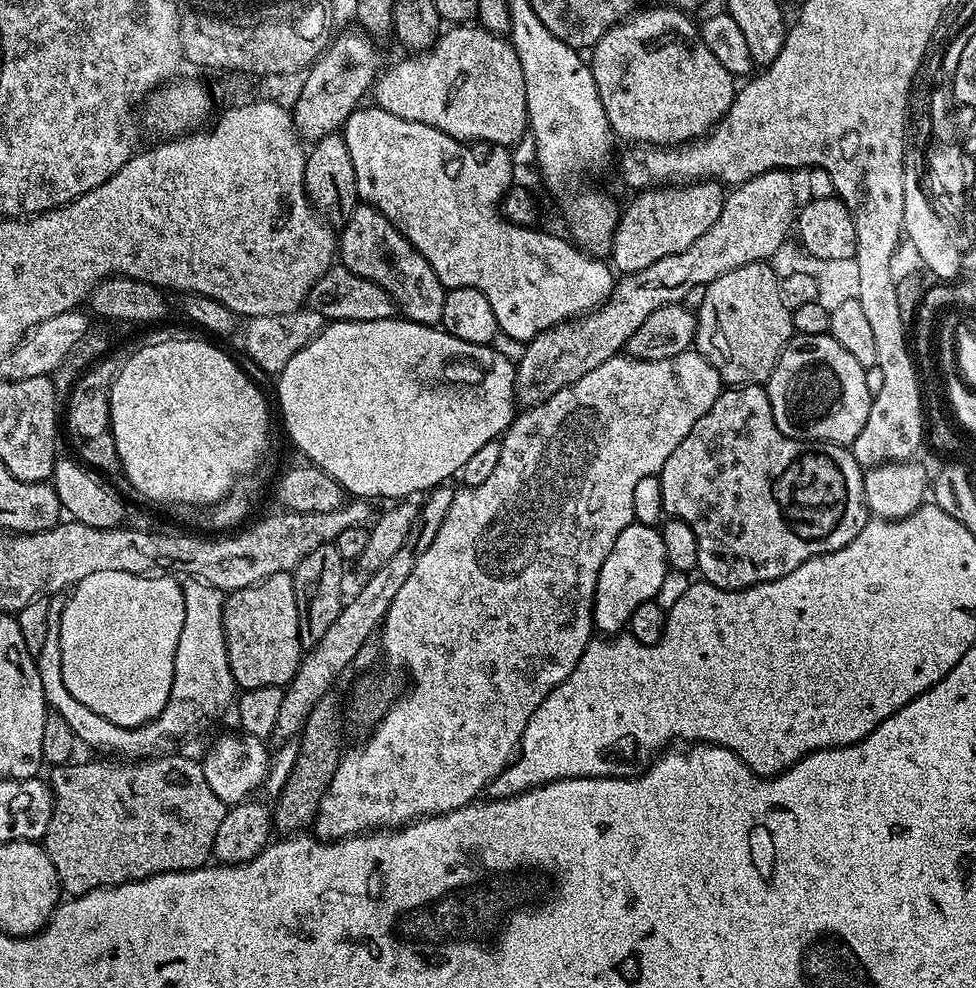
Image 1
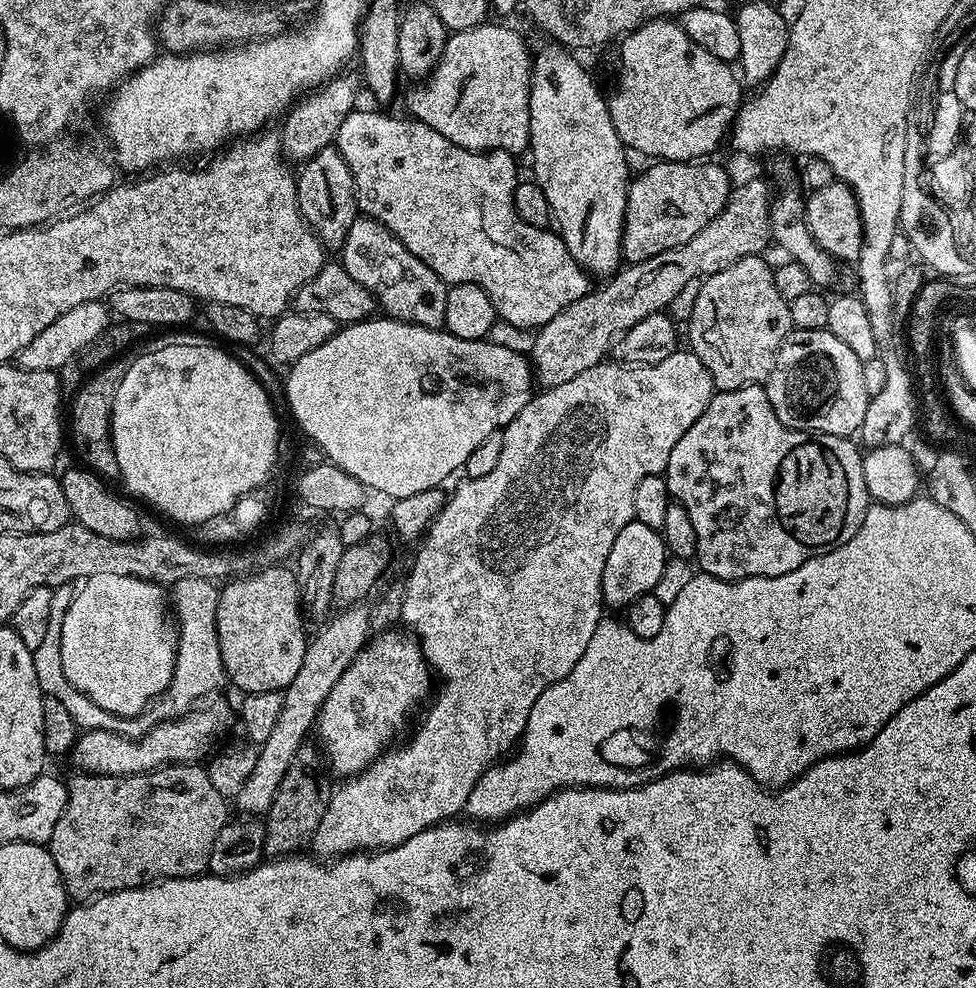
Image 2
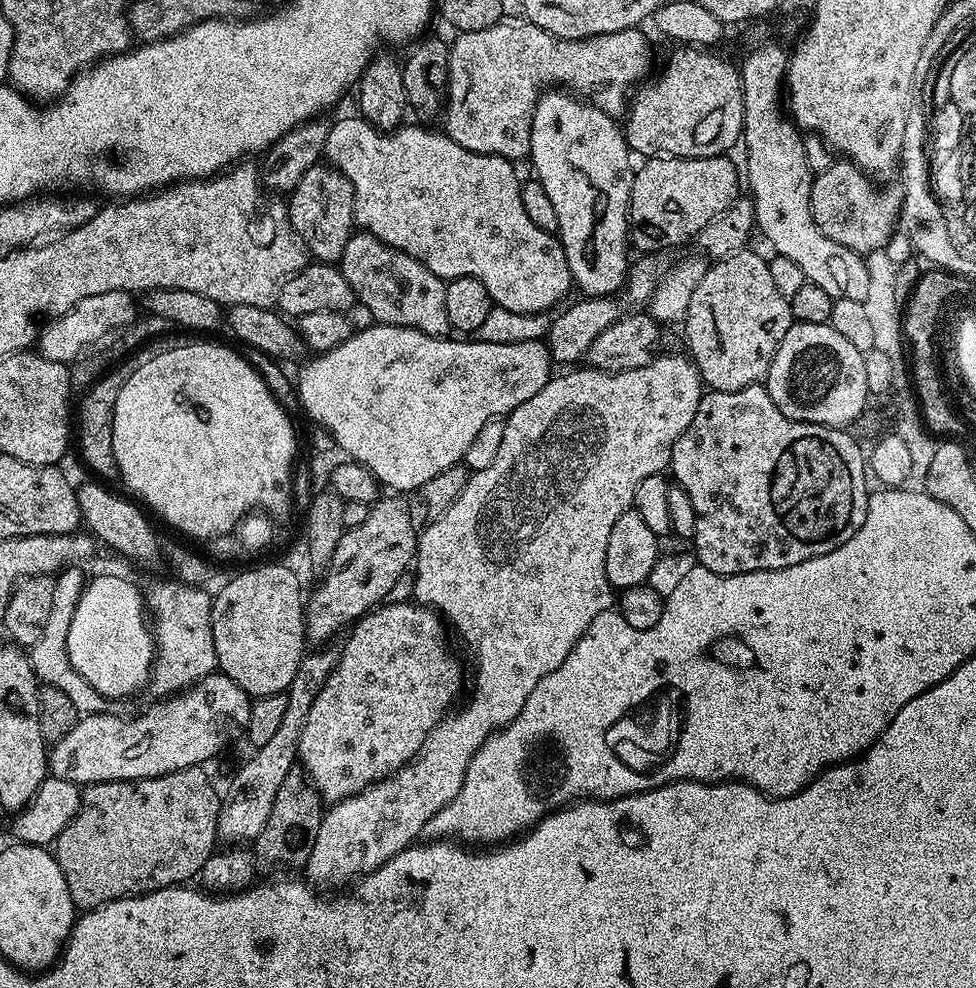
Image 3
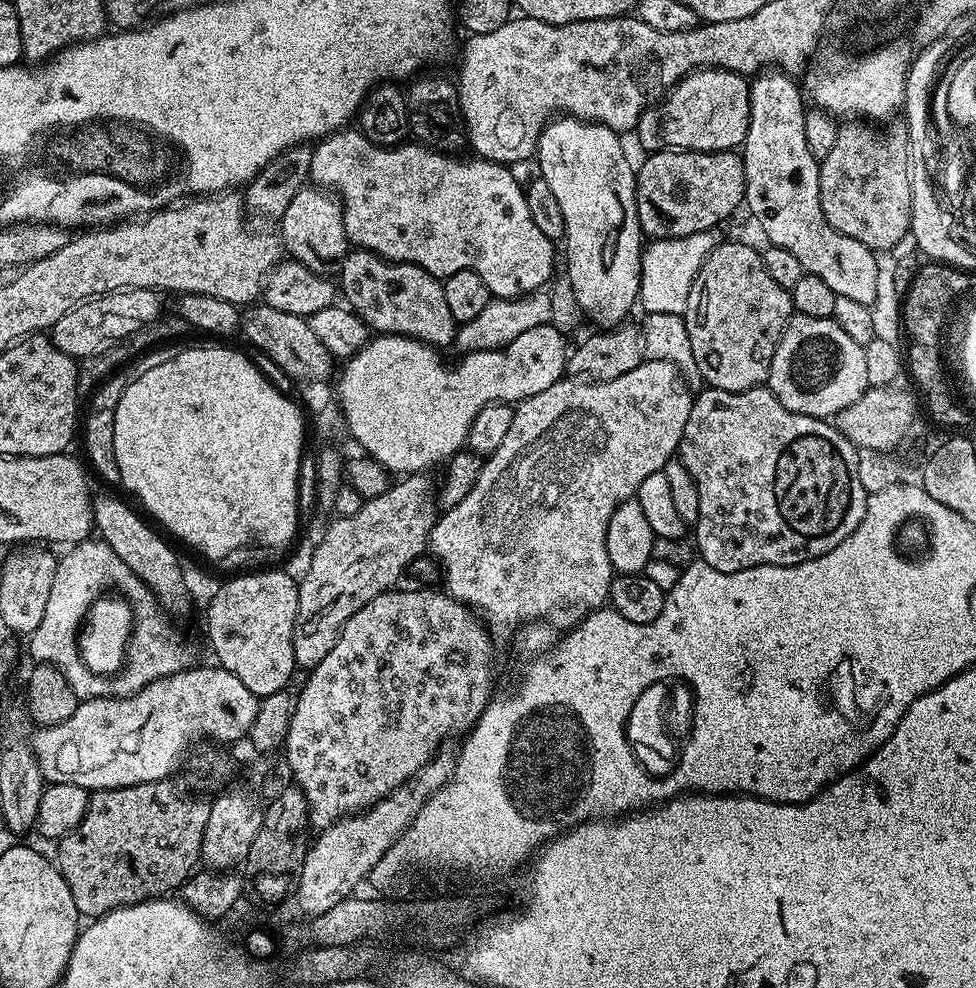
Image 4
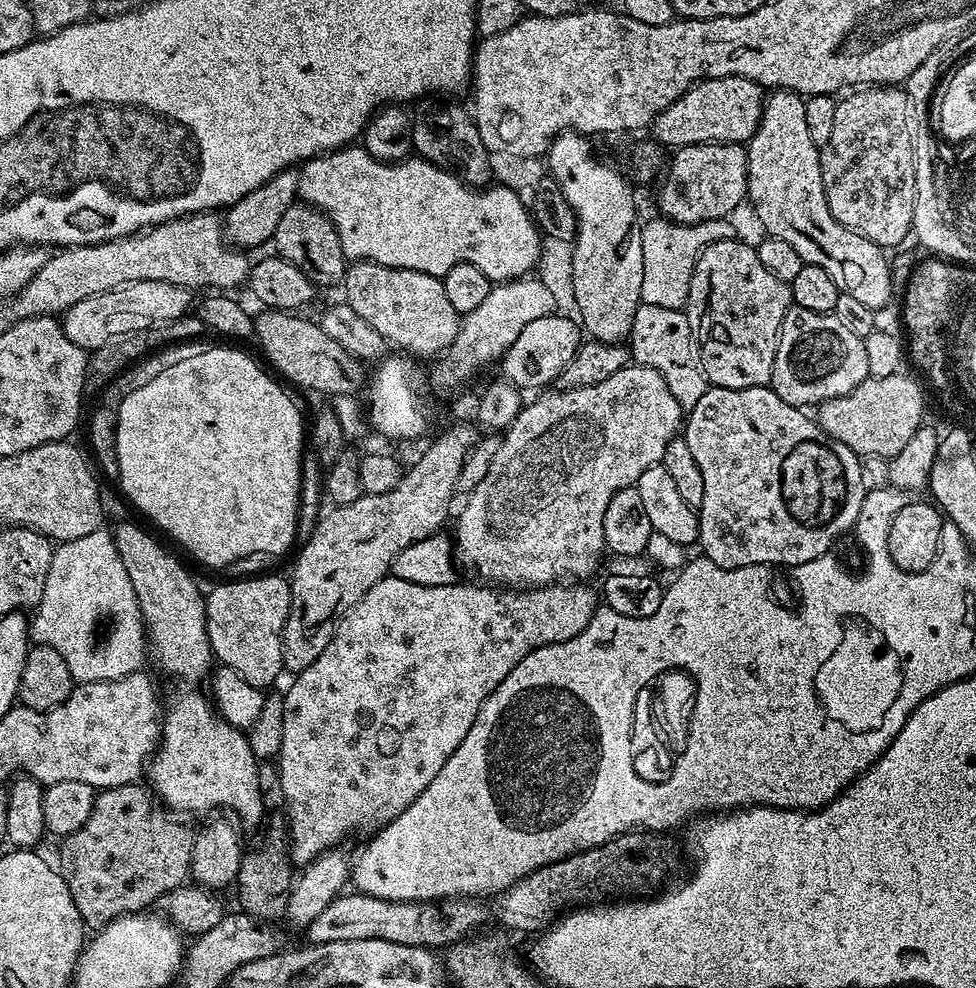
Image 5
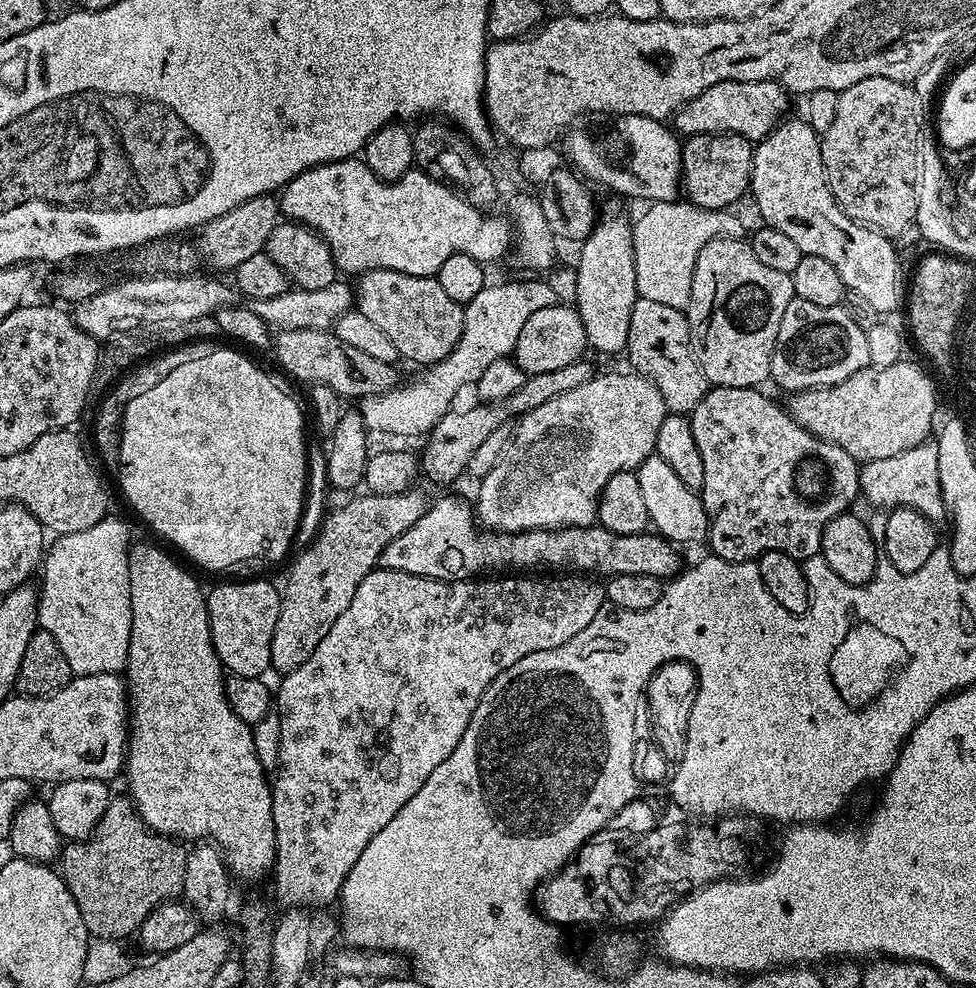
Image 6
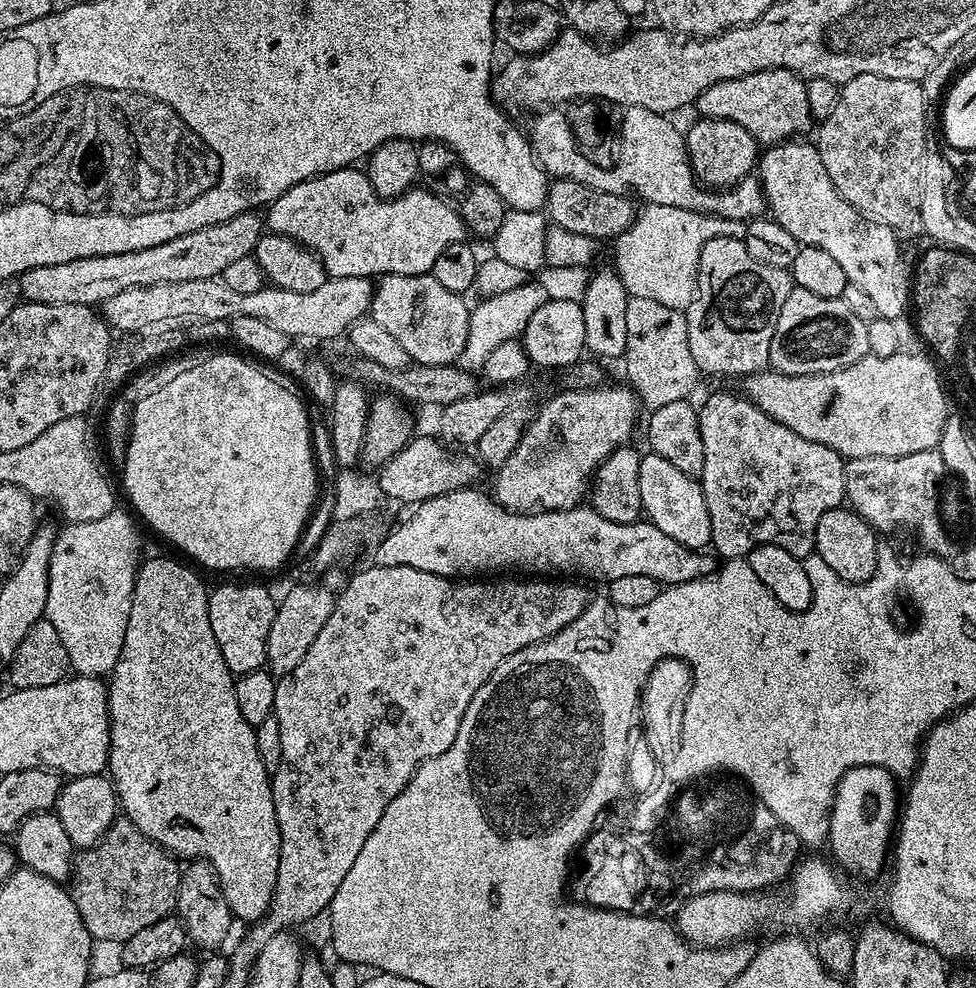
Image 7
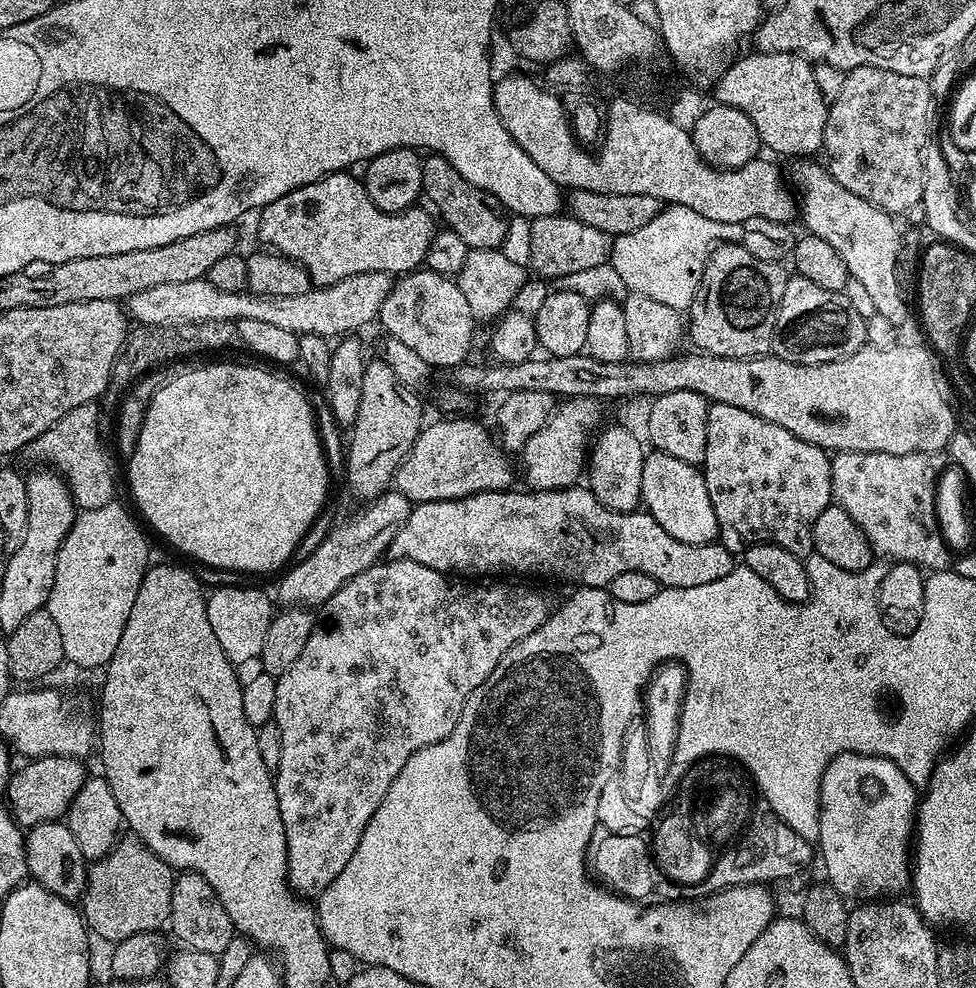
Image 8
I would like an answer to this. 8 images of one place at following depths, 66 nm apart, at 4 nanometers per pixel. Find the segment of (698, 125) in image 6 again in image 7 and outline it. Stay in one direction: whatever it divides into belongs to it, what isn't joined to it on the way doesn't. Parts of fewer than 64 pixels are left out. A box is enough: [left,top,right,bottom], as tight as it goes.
[695,68,814,146]

